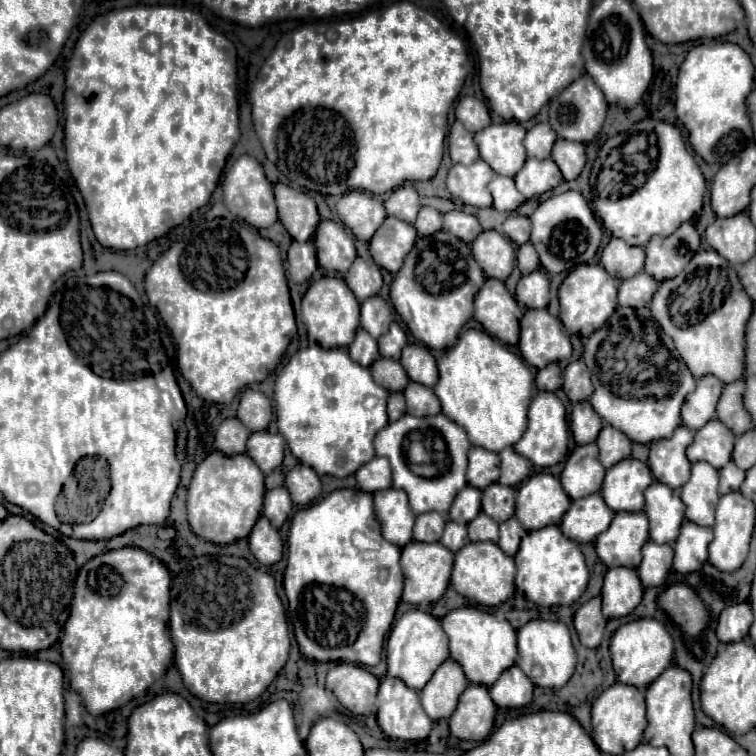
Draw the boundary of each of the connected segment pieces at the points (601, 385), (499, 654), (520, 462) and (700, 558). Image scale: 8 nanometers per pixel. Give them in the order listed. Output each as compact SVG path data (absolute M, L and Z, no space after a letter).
M617 308L607 320L607 324L587 338L581 360L589 368L595 386L595 392L589 402L593 404L595 412L601 416L603 422L613 424L613 428L621 428L621 432L625 432L629 440L647 444L659 440L661 436L669 436L669 432L673 432L673 428L681 424L679 412L685 402L685 396L693 392L695 380L681 356L671 346L671 342L667 348L653 320L641 318L633 308Z
M467 606L451 610L441 618L443 630L449 636L449 652L451 658L463 666L463 672L469 682L489 686L501 676L505 668L511 668L517 658L517 642L515 630L507 620L499 620L491 612L483 612L479 608Z
M511 446L505 448L499 454L499 458L501 458L501 478L499 478L499 484L517 486L519 482L523 482L527 478L531 462L525 460L521 454L517 454Z
M685 520L679 538L673 542L673 550L675 550L673 568L681 574L699 570L707 562L707 546L711 540L713 540L711 528L703 528L699 524Z

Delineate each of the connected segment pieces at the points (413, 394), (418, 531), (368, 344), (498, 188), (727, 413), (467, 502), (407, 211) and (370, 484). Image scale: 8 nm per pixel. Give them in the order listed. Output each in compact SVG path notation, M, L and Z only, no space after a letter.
M409 382L409 386L405 388L405 400L407 400L407 414L411 416L435 416L441 412L441 404L437 400L437 396L433 394L431 388L417 384L417 382Z
M425 512L415 518L413 538L419 542L437 542L445 526L445 516L439 512Z
M363 328L357 330L357 336L353 340L353 344L349 346L349 356L353 362L361 364L361 366L371 366L373 360L379 358L377 352L377 340L369 336L369 332L365 332Z
M497 174L489 182L489 190L493 194L493 208L501 212L515 212L525 202L525 196L521 196L521 192L515 188L513 178Z
M735 380L731 384L725 384L723 394L717 402L717 418L735 436L741 436L741 432L747 432L749 428L753 428L751 416L743 406L743 392L745 392L745 382Z
M465 486L459 494L457 500L453 502L453 508L449 510L449 518L457 524L467 524L481 512L481 490L473 486Z
M399 186L391 192L391 196L385 200L385 210L389 216L397 216L399 220L413 222L417 218L417 212L421 208L419 194L411 186Z
M375 456L355 472L357 484L363 492L377 492L391 486L391 466L389 460Z

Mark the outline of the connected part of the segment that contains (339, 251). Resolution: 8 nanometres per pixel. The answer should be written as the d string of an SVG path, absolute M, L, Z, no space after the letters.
M321 220L315 232L317 246L317 262L325 270L335 270L345 274L353 264L357 252L353 244L353 236L345 230L341 222Z

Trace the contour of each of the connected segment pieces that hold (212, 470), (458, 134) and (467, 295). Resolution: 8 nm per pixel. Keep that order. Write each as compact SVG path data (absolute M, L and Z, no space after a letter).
M211 452L197 468L187 494L187 518L191 530L209 542L231 544L249 536L263 506L263 472L245 454L225 456Z
M455 120L449 130L449 156L453 162L459 164L471 164L473 160L479 158L473 134L467 132L459 120Z
M439 230L433 236L417 238L413 250L407 254L401 270L393 278L389 294L391 294L391 302L393 302L395 312L407 324L411 334L419 342L423 342L427 348L443 350L443 348L449 348L449 346L455 344L455 340L459 336L459 330L471 318L471 314L473 314L473 298L479 292L483 282L485 282L485 274L481 272L481 266L473 258L469 244L465 244L463 240L457 240L453 234L449 234L445 230Z

